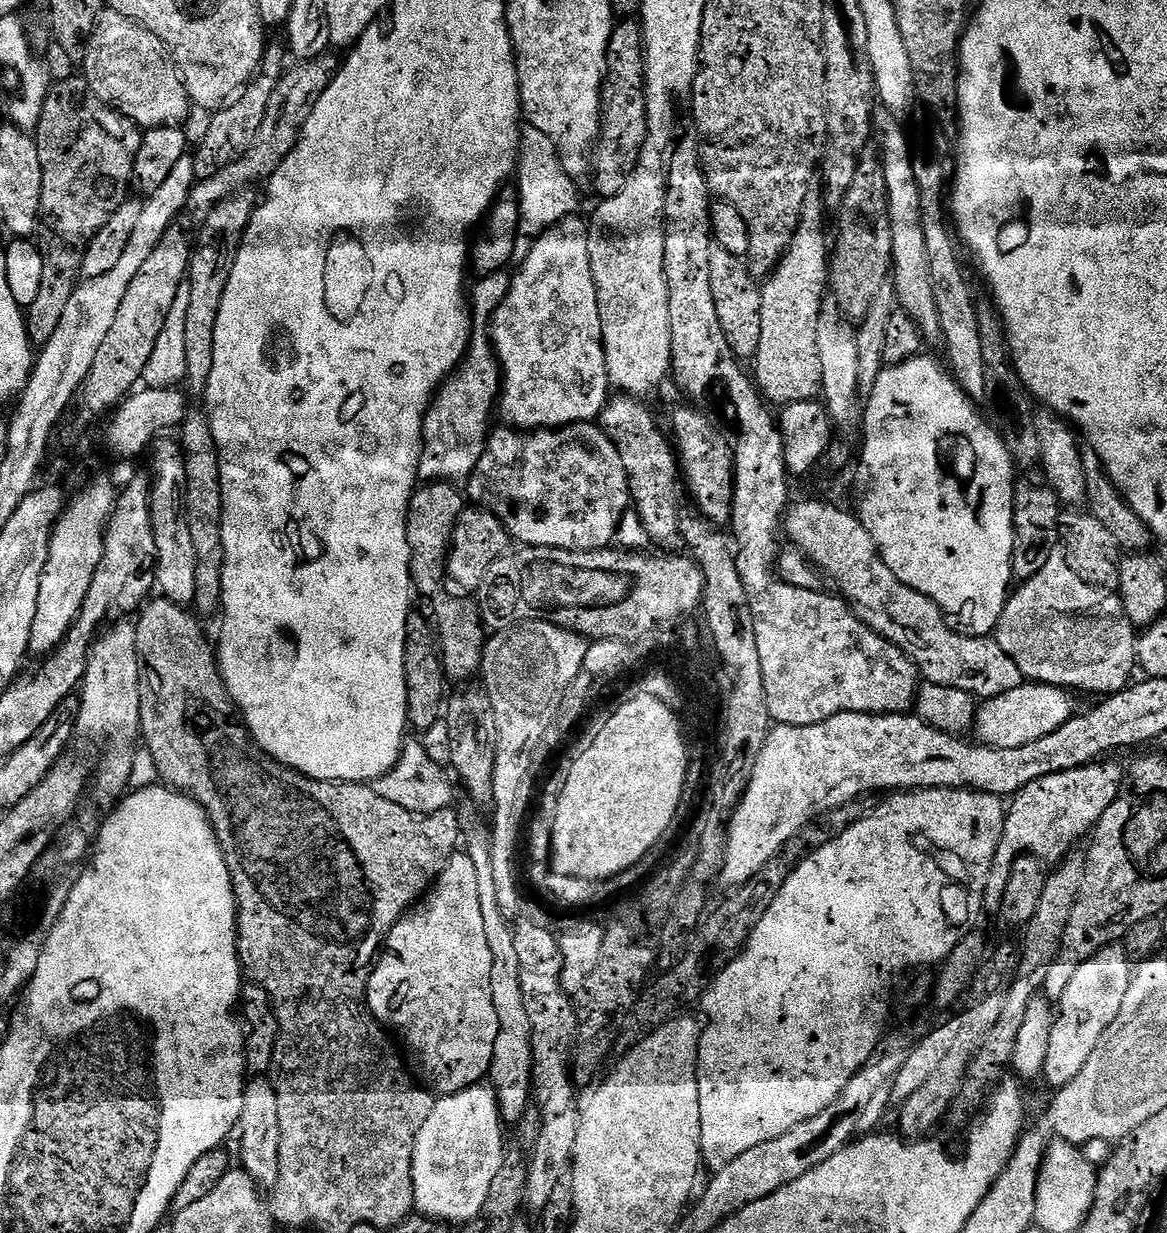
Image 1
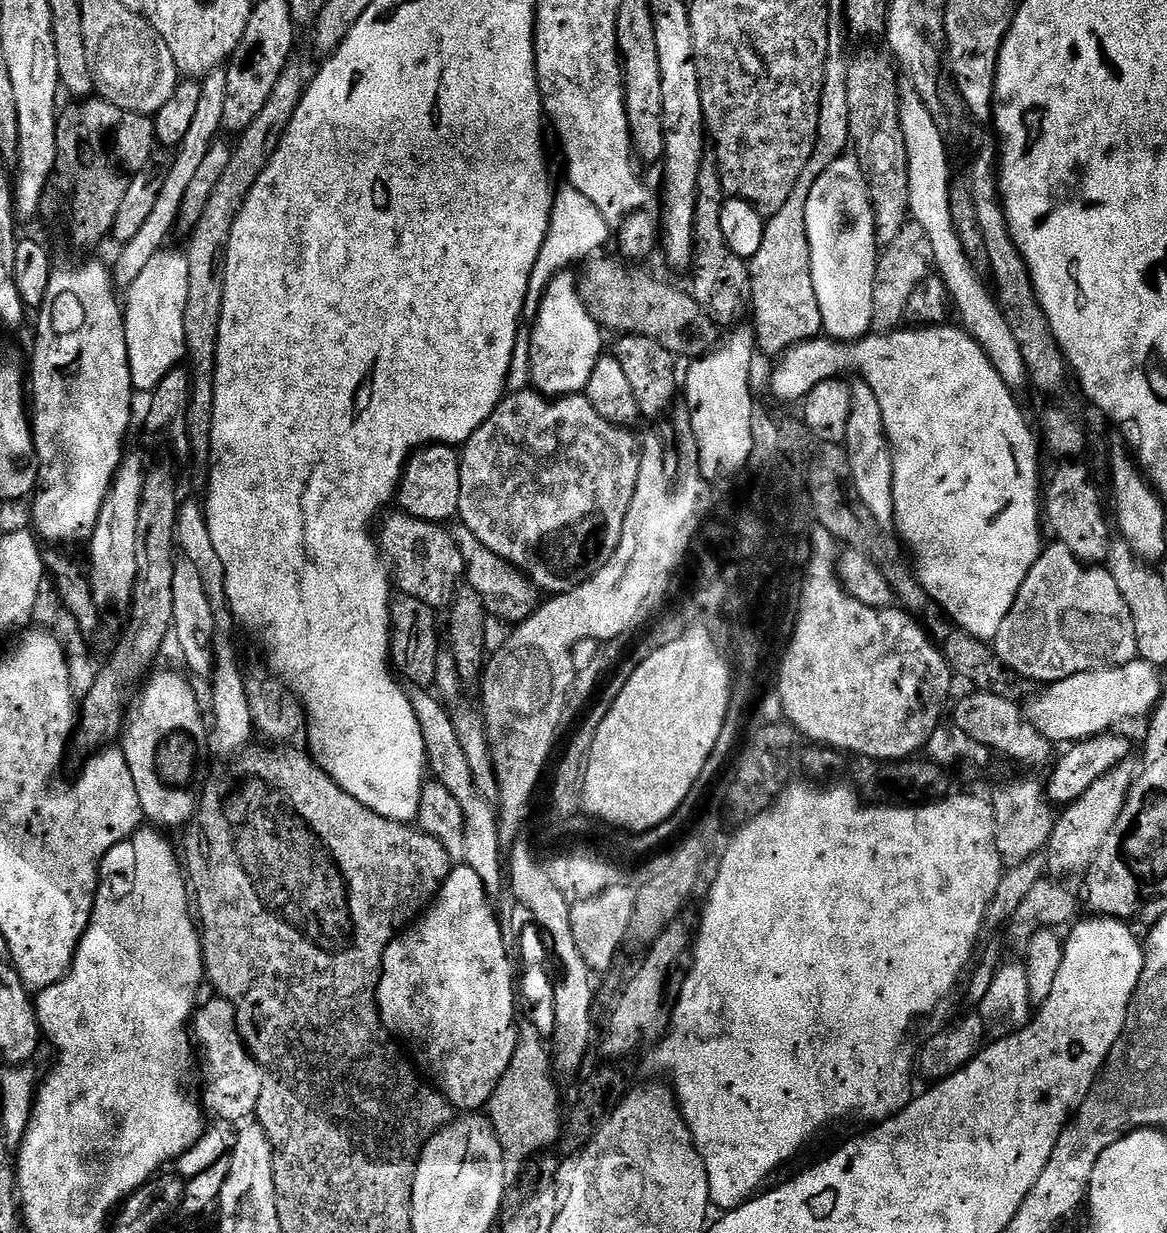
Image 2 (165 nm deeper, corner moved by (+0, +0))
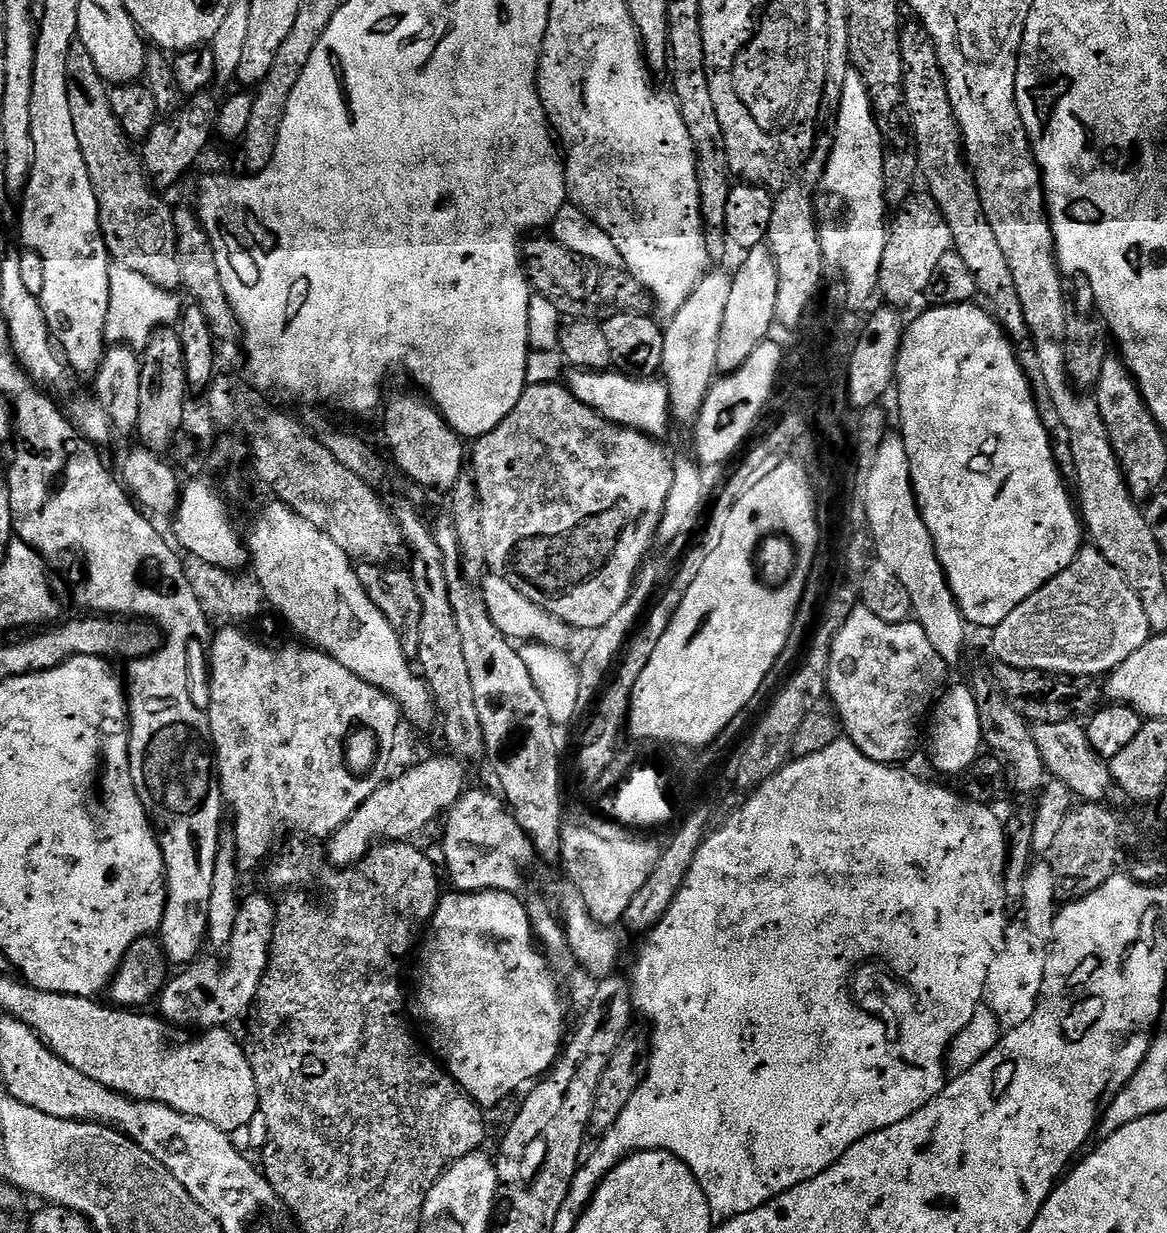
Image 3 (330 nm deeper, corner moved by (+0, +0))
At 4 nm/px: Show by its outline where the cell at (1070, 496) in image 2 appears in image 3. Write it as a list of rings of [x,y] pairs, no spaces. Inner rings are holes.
[[[905,23],[901,27],[900,53],[904,67],[904,105],[916,145],[916,157],[920,163],[919,175],[923,183],[924,180],[928,183],[927,191],[936,199],[940,212],[946,218],[946,226],[950,226],[954,251],[960,255],[962,262],[966,262],[970,274],[974,274],[977,293],[988,299],[987,307],[991,315],[1016,349],[1018,362],[1032,387],[1040,422],[1052,440],[1052,453],[1057,466],[1062,470],[1072,470],[1075,464],[1074,454],[1070,452],[1070,433],[1066,431],[1066,426],[1062,426],[1058,406],[1054,406],[1054,398],[1050,398],[1050,390],[1046,388],[1046,378],[1042,378],[1038,350],[1032,344],[1032,335],[1026,326],[1026,314],[1022,314],[1022,302],[1018,298],[1018,289],[1014,286],[1012,271],[999,246],[998,237],[990,227],[990,218],[986,218],[986,210],[982,210],[982,198],[966,159],[960,124],[950,106],[946,78],[942,74],[934,42],[923,24]]]

